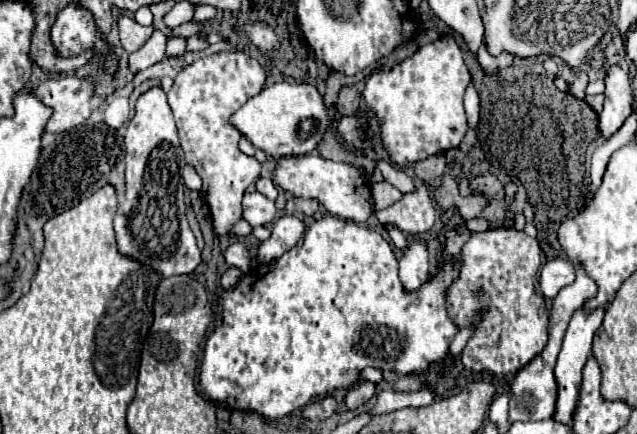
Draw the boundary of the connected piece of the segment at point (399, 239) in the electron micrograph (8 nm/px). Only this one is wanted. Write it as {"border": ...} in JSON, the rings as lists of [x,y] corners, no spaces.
{"border":[[[389,225],[389,227],[387,227],[387,231],[389,231],[391,241],[395,243],[395,247],[397,247],[397,249],[401,249],[401,251],[405,251],[405,247],[409,245],[409,243],[407,243],[407,237],[405,237],[397,227],[393,227],[393,225]]]}

